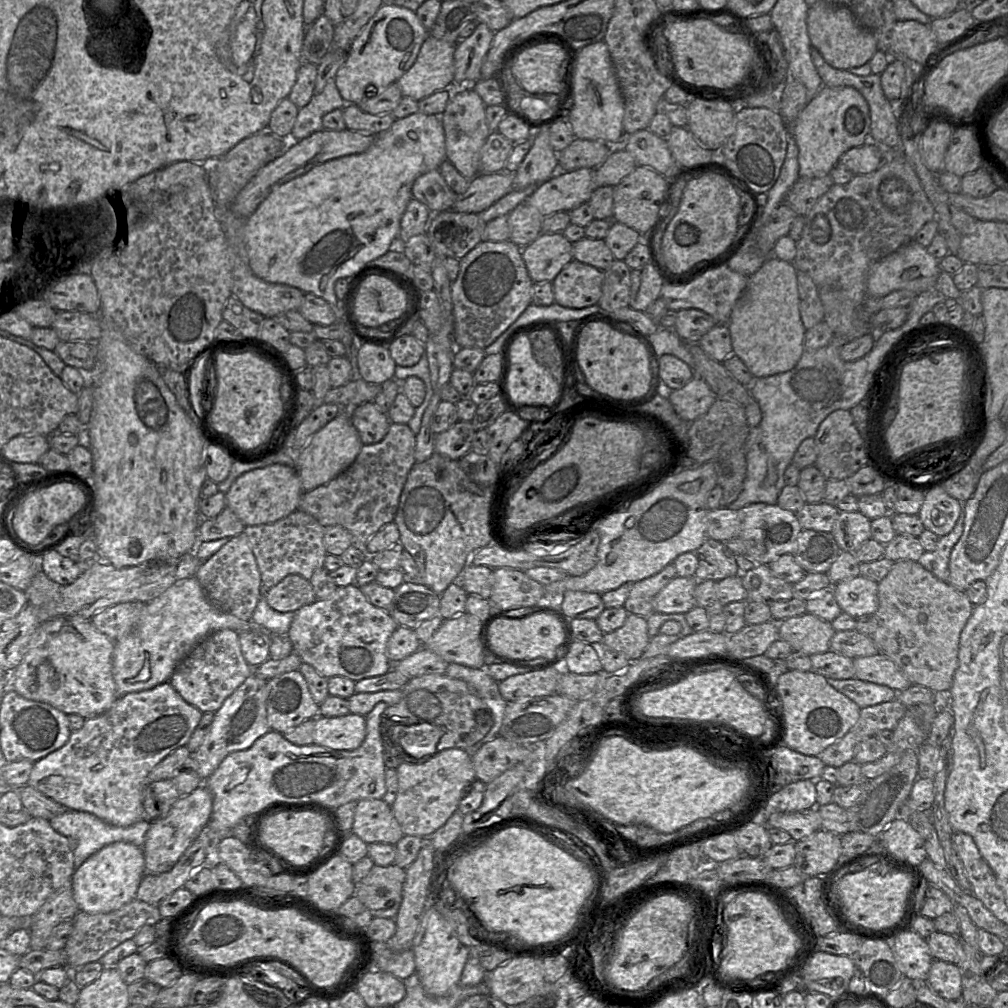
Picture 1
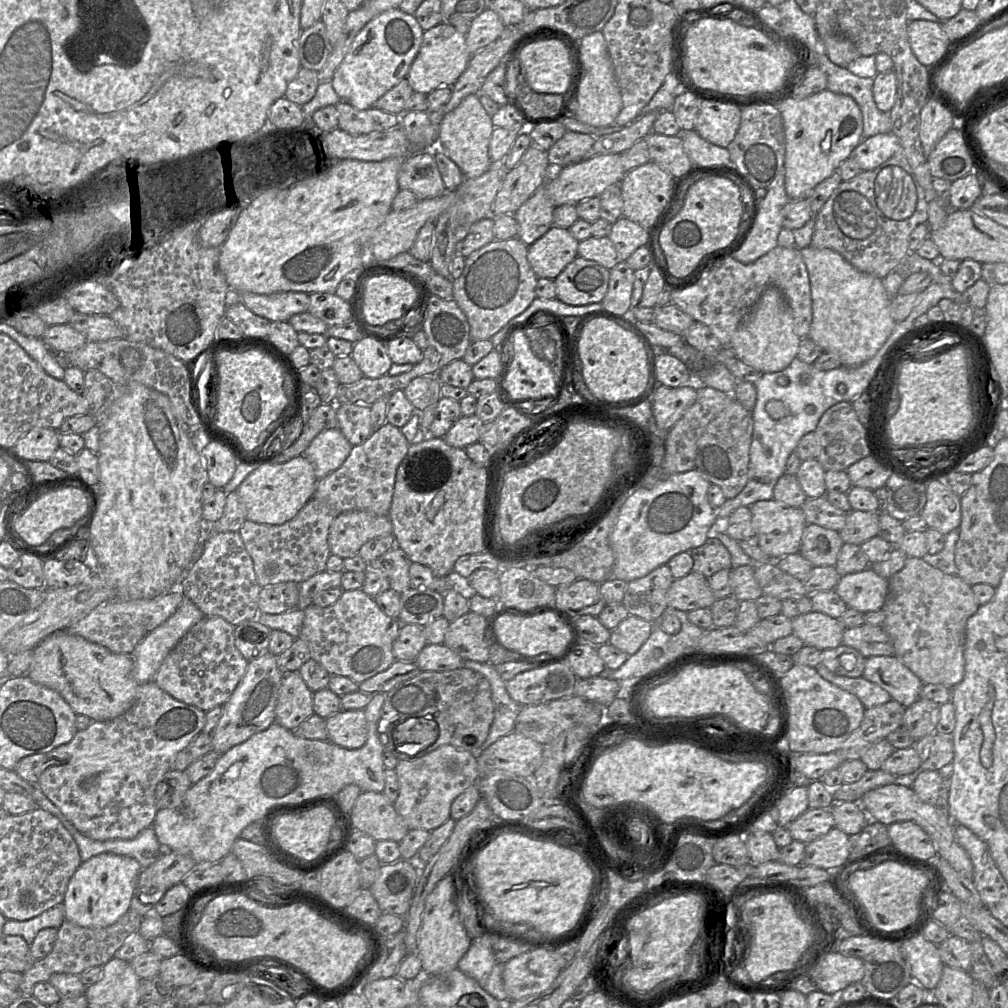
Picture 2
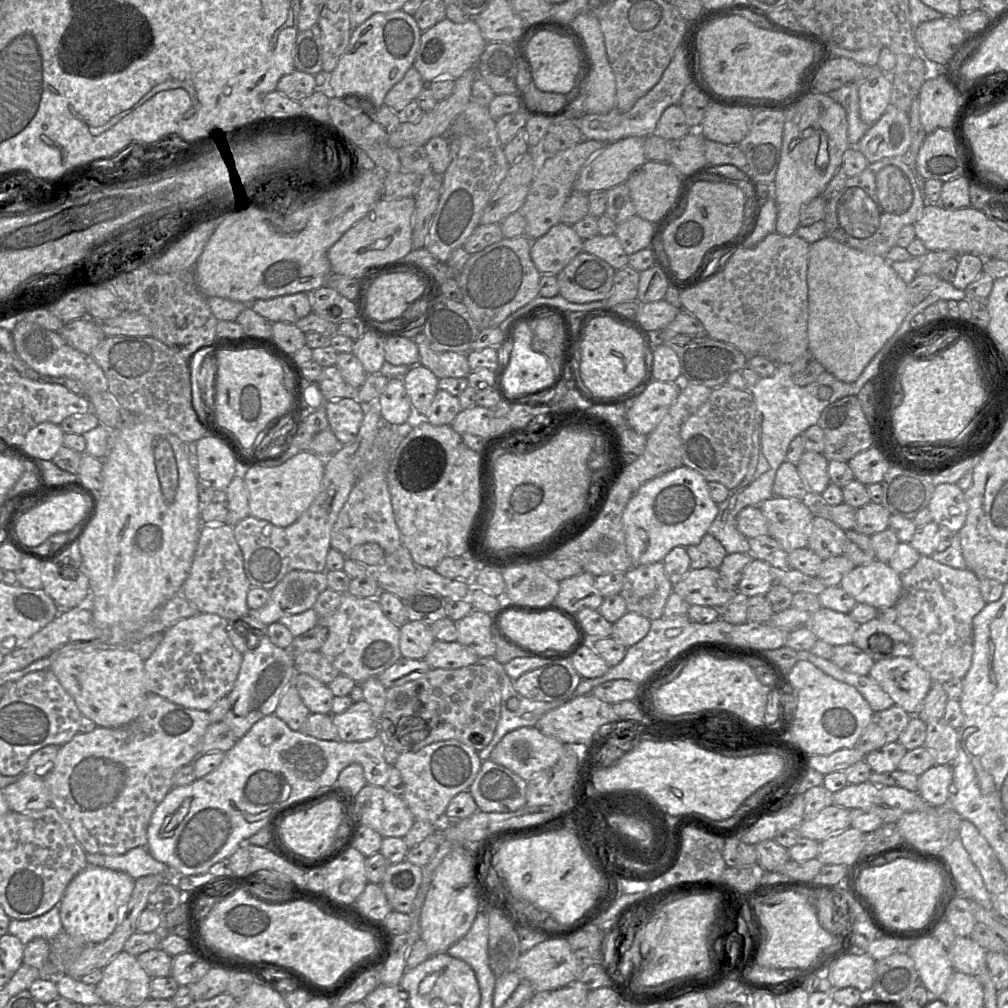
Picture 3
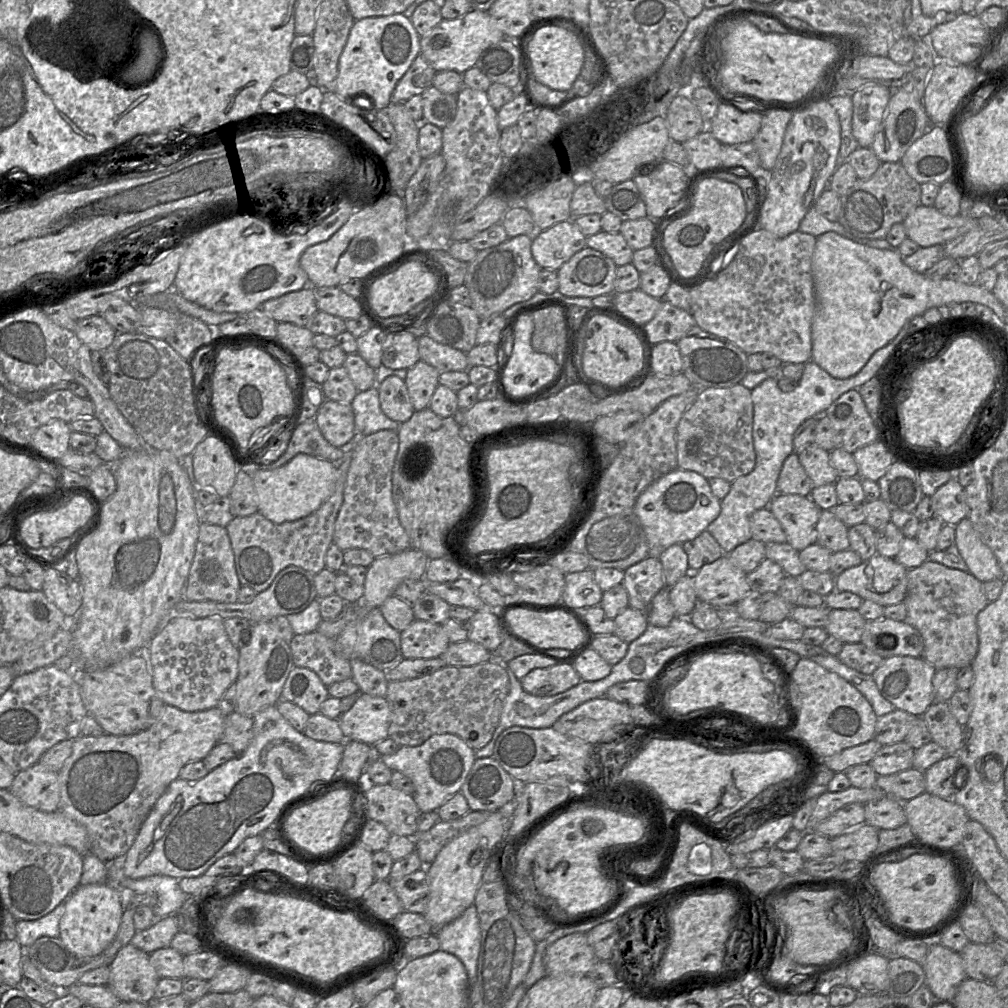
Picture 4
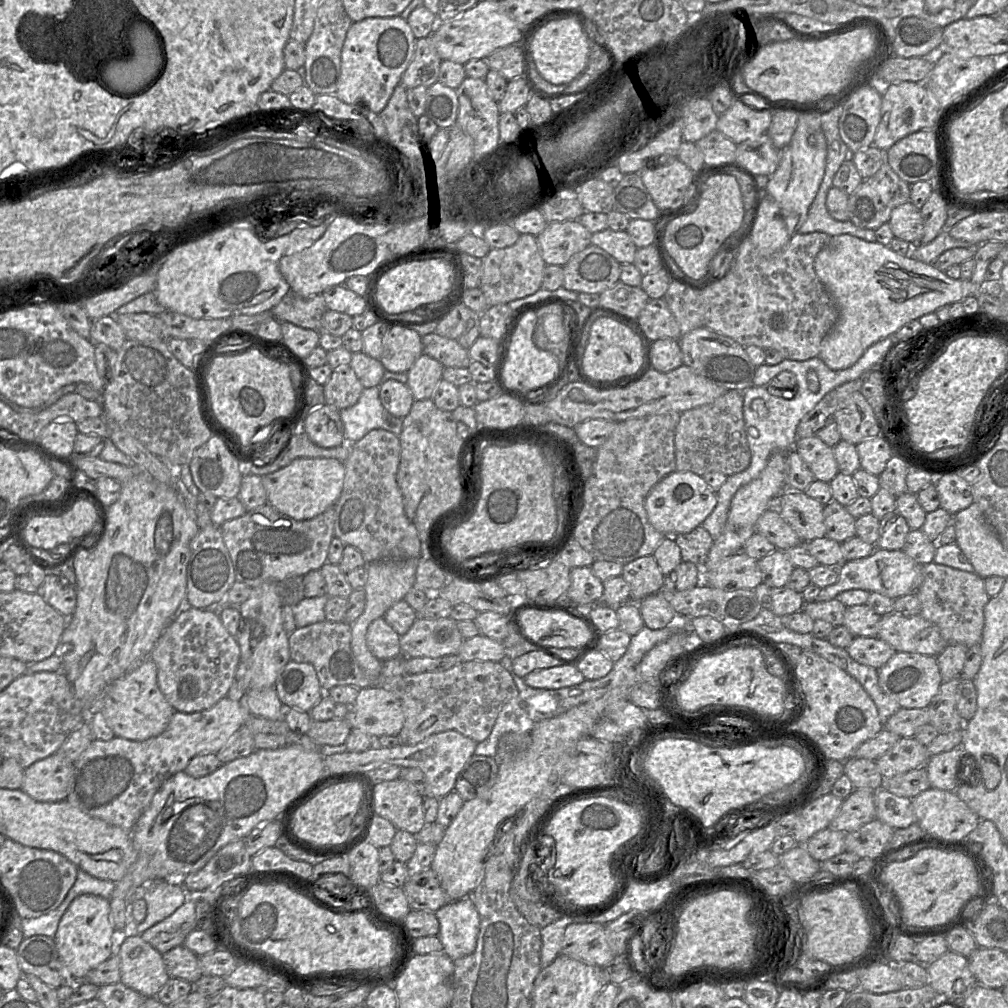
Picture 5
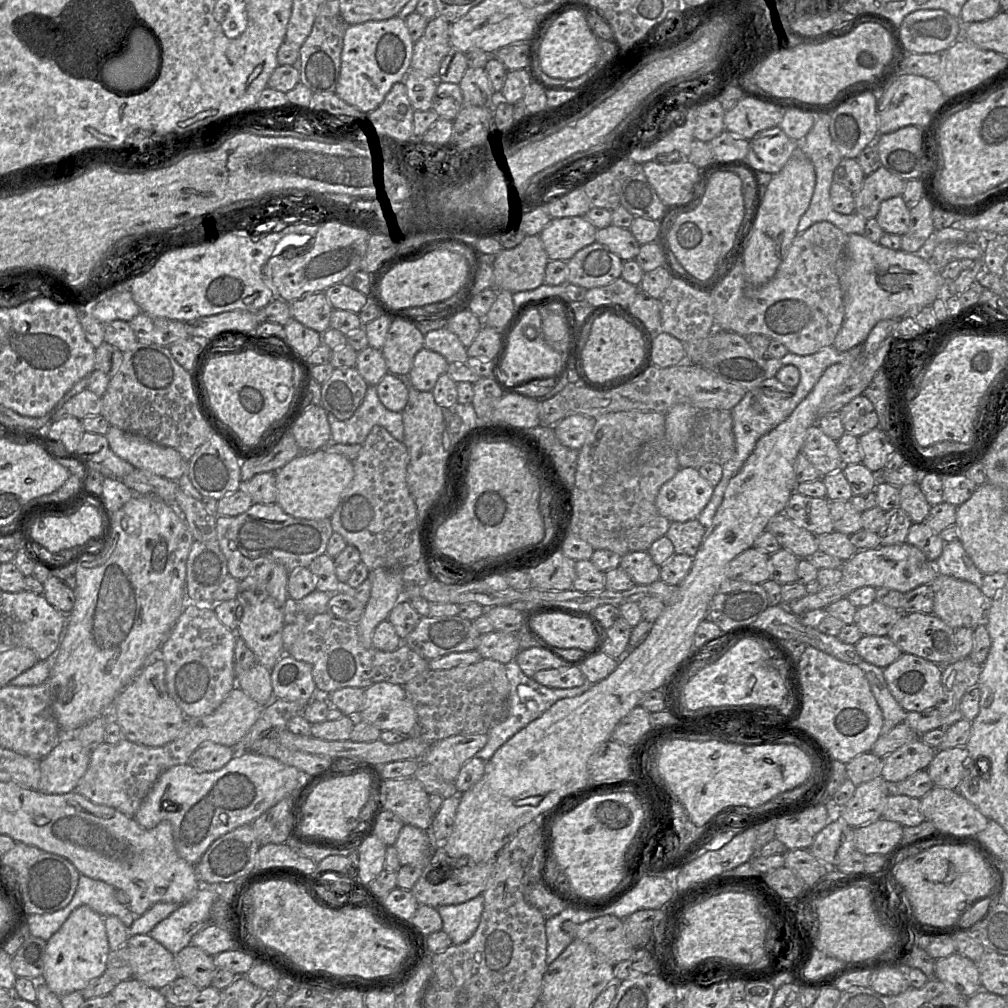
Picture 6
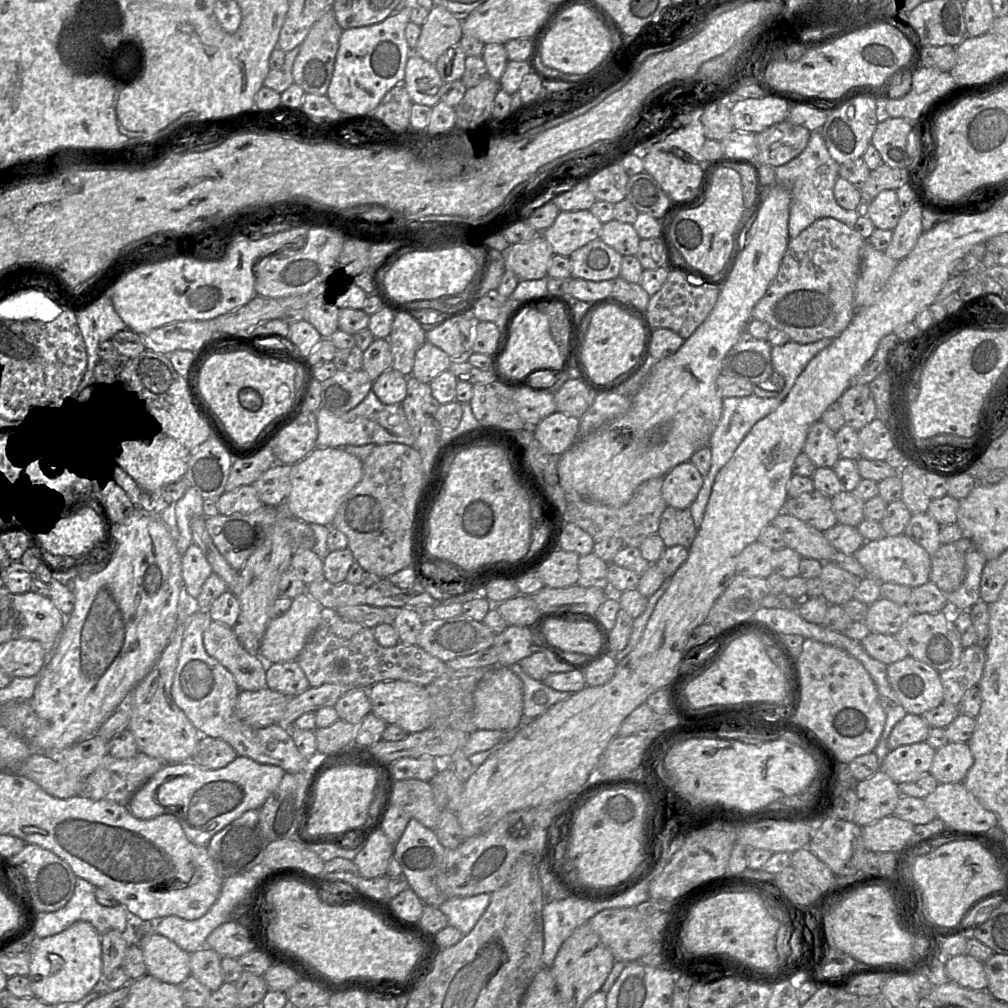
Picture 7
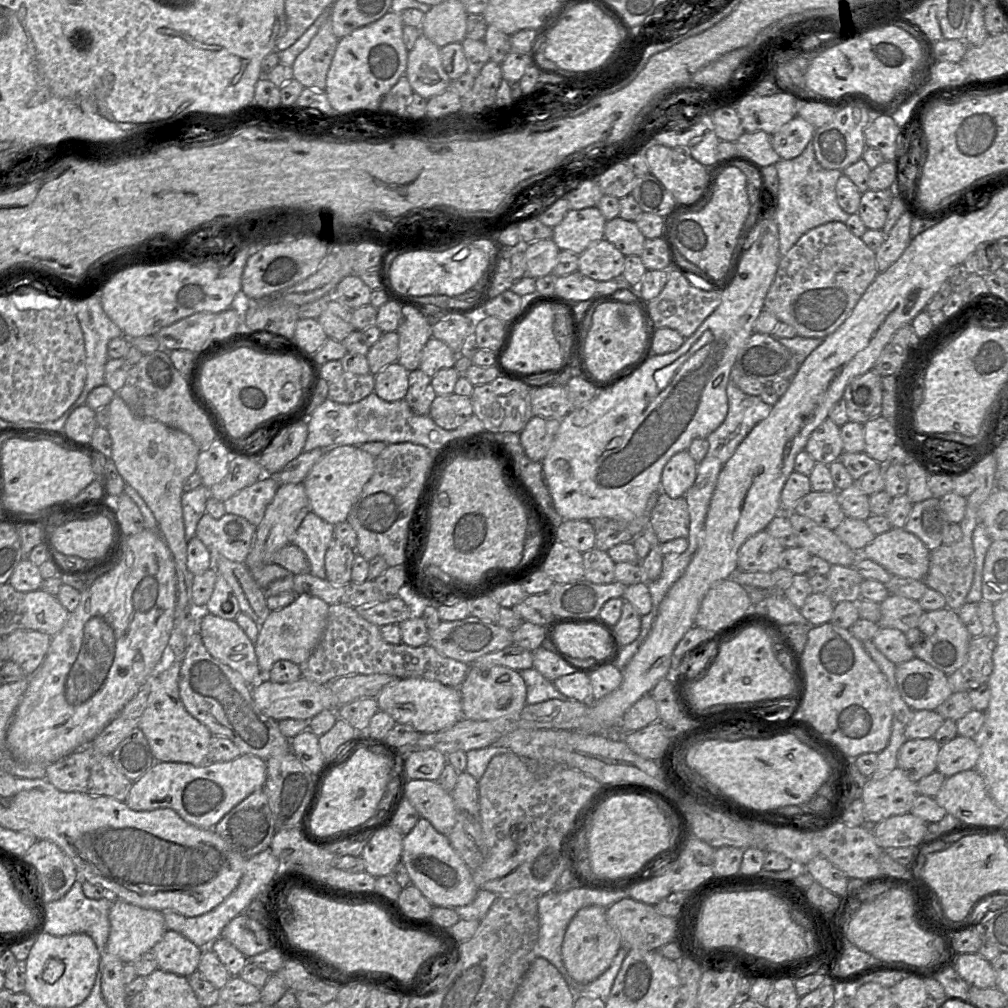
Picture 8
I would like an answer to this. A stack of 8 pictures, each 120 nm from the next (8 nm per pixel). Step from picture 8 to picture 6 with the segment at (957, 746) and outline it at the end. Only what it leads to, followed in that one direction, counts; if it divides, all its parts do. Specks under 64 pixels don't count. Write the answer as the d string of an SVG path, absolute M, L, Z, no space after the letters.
M954 747L954 748L948 748L948 749L937 749L935 756L933 760L930 762L927 772L931 778L931 780L934 783L934 786L939 786L942 788L957 790L959 784L961 783L961 780L964 776L964 768L966 763L969 761L970 765L970 758L969 758L969 752L966 749L966 747Z

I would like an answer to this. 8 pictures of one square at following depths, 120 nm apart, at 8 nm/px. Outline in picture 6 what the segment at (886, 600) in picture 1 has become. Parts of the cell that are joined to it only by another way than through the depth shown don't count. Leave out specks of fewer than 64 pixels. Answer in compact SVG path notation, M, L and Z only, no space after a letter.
M938 574L931 584L924 585L931 585L934 592L933 614L952 629L961 627L975 629L981 624L986 625L988 601L977 585L941 574Z

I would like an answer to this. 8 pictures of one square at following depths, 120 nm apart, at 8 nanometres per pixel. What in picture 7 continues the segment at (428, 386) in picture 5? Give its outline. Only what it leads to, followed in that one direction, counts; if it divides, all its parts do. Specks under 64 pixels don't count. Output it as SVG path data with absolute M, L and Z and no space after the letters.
M426 341L415 355L411 375L422 383L430 384L438 375L449 370L452 361L443 350Z

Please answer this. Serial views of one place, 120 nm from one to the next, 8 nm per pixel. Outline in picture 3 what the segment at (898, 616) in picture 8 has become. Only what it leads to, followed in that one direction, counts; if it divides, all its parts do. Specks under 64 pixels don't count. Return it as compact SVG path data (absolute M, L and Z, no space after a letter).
M821 607L811 613L808 627L818 640L835 647L853 644L853 638L859 625L849 614Z

